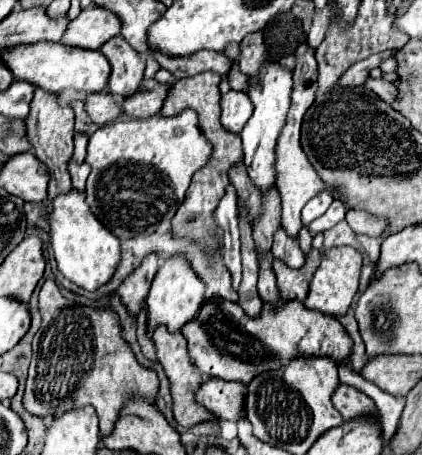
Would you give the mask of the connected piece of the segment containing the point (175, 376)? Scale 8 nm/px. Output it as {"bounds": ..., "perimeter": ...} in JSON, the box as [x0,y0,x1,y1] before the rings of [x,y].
{"bounds":[154,326,218,428],"perimeter":[[[160,326],[154,330],[154,346],[158,352],[158,362],[162,364],[168,382],[170,382],[170,392],[172,392],[172,412],[174,412],[174,420],[184,426],[184,428],[192,428],[196,424],[202,422],[218,422],[218,418],[214,414],[210,414],[210,410],[206,410],[204,406],[200,406],[194,398],[198,386],[202,384],[202,376],[198,370],[194,370],[194,364],[190,364],[190,356],[188,356],[188,348],[186,348],[186,338],[178,332],[178,334],[166,334],[166,330]]]}

